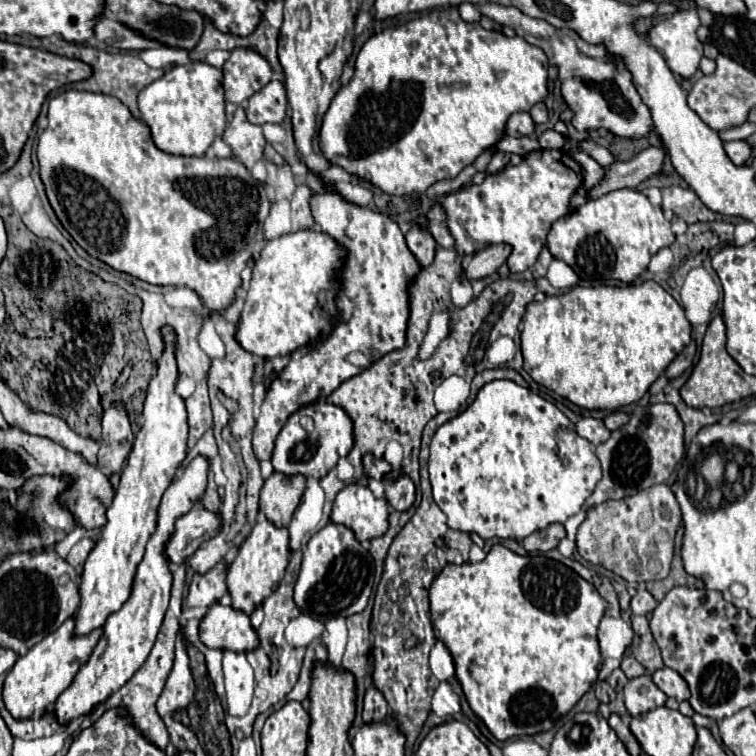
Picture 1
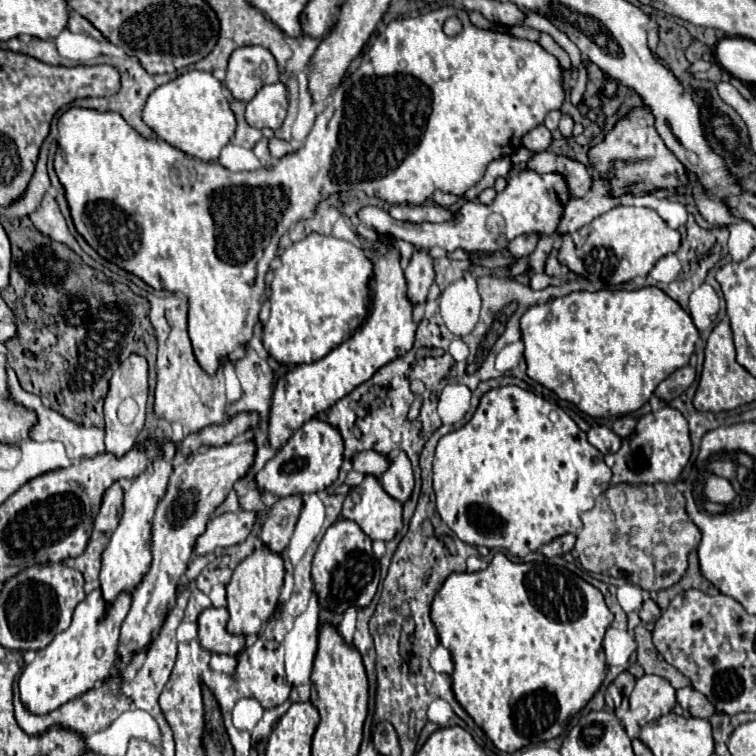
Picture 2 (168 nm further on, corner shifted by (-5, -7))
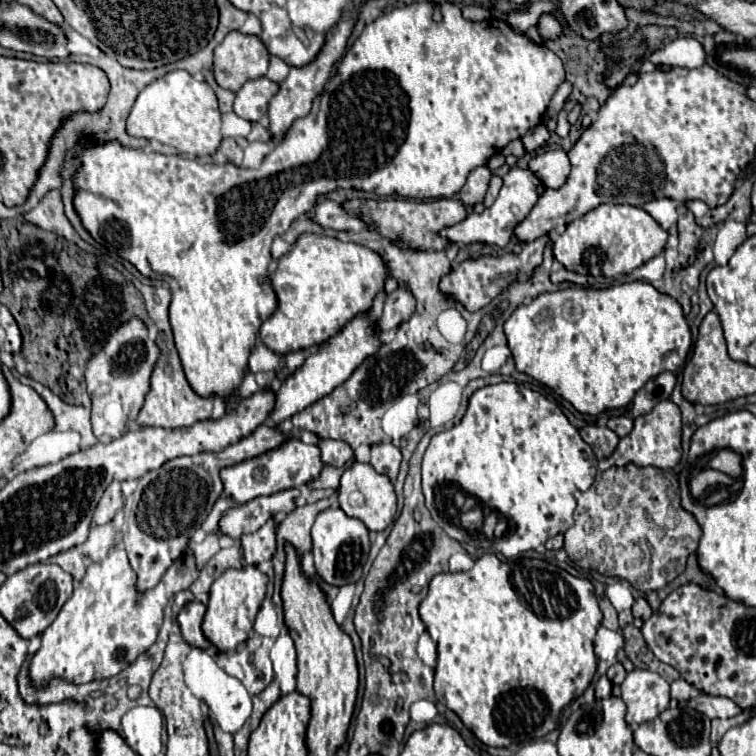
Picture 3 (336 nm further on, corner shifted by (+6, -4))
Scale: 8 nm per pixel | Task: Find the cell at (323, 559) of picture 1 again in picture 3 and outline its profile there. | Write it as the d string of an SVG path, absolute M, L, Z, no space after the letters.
M329 507L317 515L311 537L313 537L315 569L323 581L337 587L359 581L371 545L369 529L365 527L365 523L361 523L355 517L347 517L339 507Z

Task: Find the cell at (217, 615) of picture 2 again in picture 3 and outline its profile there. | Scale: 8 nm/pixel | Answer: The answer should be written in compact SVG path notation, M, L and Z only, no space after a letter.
M189 601L177 615L177 623L181 627L183 639L199 649L207 649L211 643L205 639L201 631L201 621L205 617L205 605L199 601Z

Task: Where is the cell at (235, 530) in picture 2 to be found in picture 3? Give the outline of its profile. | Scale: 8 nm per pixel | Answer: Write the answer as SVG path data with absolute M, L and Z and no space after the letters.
M285 489L267 497L257 497L245 505L237 505L229 509L221 519L221 533L233 539L241 539L241 535L245 533L255 533L275 513L295 511L297 497L299 497L299 489Z

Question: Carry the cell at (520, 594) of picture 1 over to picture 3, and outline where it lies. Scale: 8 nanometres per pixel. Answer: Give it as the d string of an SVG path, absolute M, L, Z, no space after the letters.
M495 553L481 555L471 571L461 573L439 573L429 583L429 593L421 601L419 615L425 623L427 633L437 643L437 667L435 667L435 695L441 703L445 703L451 711L459 715L463 725L473 731L473 735L489 745L489 747L511 747L511 745L525 745L535 739L543 739L549 731L557 727L561 711L579 697L591 683L597 665L595 665L595 653L593 653L593 637L601 625L601 609L597 603L597 597L593 593L593 585L589 579L573 577L571 573L563 571L561 567L543 561L543 559L515 559L515 561L501 561Z

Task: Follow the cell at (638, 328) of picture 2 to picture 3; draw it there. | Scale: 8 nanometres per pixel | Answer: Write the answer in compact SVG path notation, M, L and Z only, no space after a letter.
M643 281L613 285L607 289L571 287L553 293L537 295L529 305L521 305L505 323L507 345L513 353L515 367L531 375L557 395L565 397L577 411L599 415L609 409L627 407L635 393L657 373L677 371L691 349L691 331L681 305L659 293Z

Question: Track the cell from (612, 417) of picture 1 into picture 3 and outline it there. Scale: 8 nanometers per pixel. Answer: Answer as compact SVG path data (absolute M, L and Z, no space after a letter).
M621 415L621 417L611 417L611 419L607 421L607 427L613 429L619 437L625 437L625 435L633 429L633 419L629 419L629 417L625 417L625 415Z

